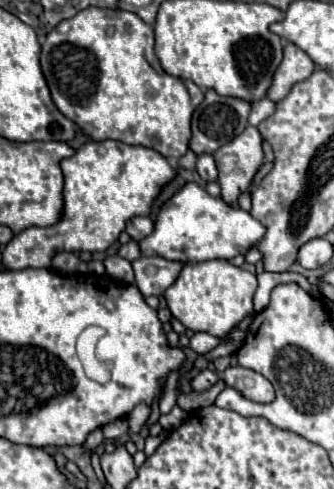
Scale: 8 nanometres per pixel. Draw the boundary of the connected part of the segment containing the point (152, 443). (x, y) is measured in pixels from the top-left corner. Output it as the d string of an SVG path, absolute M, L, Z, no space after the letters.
M164 429L161 435L158 435L156 437L147 437L145 439L144 453L147 457L152 455L157 447L166 439L167 433L168 431Z

